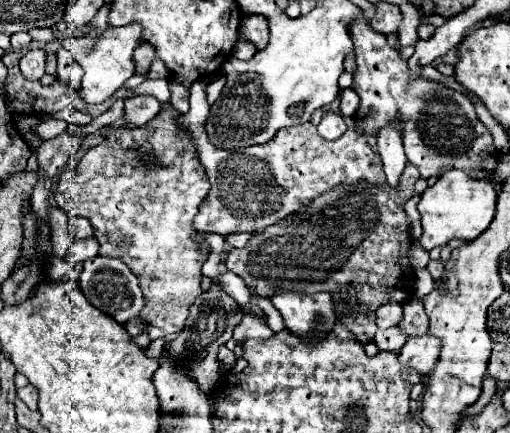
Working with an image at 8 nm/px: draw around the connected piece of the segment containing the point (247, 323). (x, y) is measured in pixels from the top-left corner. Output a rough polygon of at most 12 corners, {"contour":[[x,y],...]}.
{"contour":[[244,311],[234,327],[234,339],[244,343],[250,337],[266,339],[274,331],[260,323],[258,315]]}

